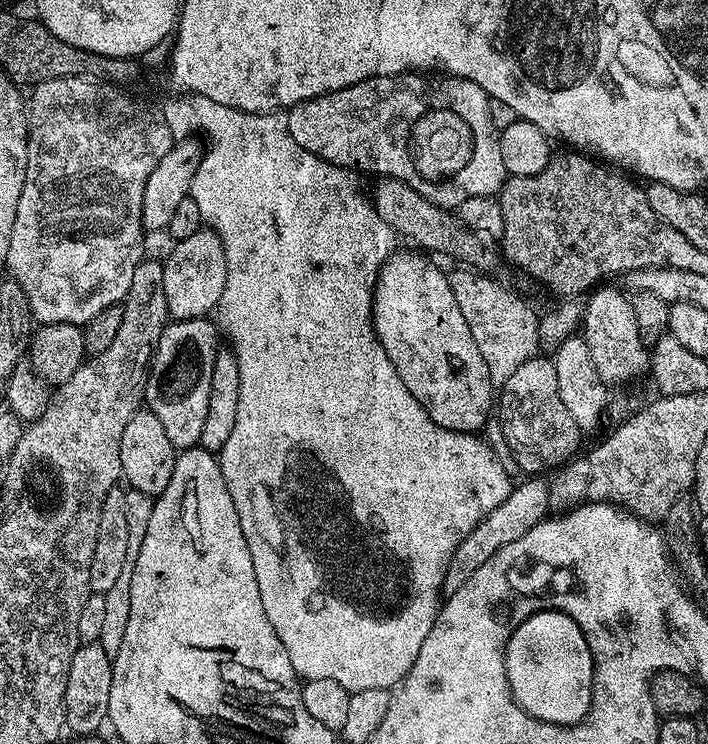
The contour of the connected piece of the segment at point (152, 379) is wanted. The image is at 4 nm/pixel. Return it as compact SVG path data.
M201 318L199 320L182 320L172 322L165 327L162 338L156 347L156 353L152 356L152 363L148 369L148 379L144 382L143 403L147 411L158 418L163 433L170 440L173 450L195 448L200 443L202 426L206 423L206 409L210 403L210 378L214 378L214 362L218 345L218 328L211 319Z

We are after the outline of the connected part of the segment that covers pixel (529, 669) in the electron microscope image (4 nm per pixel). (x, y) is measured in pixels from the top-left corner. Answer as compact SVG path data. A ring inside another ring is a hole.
M540 611L521 620L504 650L504 669L512 697L536 720L572 727L588 716L592 705L588 643L566 613Z

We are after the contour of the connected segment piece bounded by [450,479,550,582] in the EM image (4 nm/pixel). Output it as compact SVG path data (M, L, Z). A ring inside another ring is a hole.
M547 479L545 481L524 480L521 484L519 481L506 498L506 502L499 504L499 506L466 537L462 547L459 549L458 559L451 569L451 579L456 579L456 582L463 581L464 577L470 575L474 570L478 570L478 566L482 566L482 562L486 562L486 558L490 558L499 548L502 546L510 546L510 542L518 542L518 538L522 538L535 524L545 519L546 512L544 512L544 510L547 508L548 504L550 505L550 484Z

